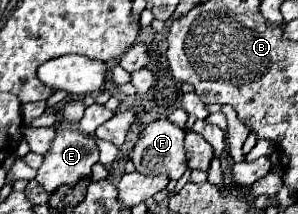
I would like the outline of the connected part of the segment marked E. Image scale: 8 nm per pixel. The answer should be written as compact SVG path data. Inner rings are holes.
M63 129L57 131L35 179L47 193L53 193L57 187L75 185L81 177L89 175L97 161L99 149L93 135Z

